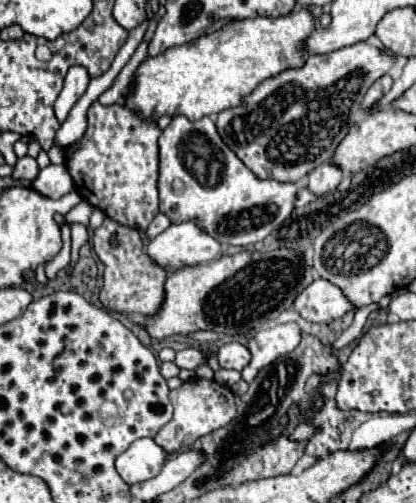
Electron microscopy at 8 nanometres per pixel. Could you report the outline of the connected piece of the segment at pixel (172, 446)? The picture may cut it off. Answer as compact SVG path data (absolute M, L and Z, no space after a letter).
M192 378L192 380L184 382L180 388L170 390L170 400L174 404L174 418L154 438L154 442L168 454L182 452L182 450L190 448L198 438L226 426L236 416L232 390L218 384L216 380Z

